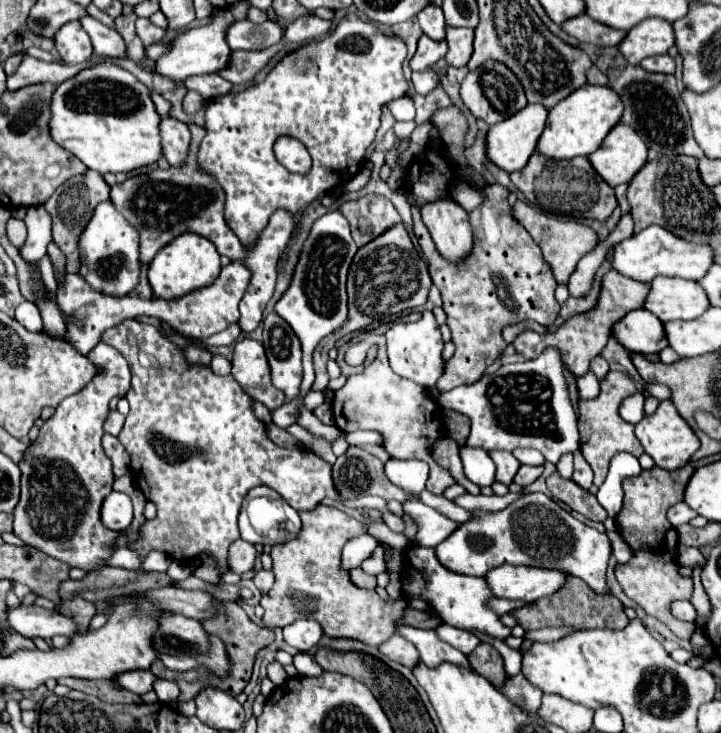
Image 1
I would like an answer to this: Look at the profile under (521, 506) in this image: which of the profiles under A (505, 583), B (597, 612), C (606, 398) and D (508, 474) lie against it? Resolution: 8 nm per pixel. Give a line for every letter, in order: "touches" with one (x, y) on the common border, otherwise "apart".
A: touches (527, 565)
B: touches (588, 585)
C: apart
D: apart

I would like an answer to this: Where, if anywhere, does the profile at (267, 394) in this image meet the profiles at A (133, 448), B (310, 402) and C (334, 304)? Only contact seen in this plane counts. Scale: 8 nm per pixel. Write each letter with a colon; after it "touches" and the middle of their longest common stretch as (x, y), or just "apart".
A: touches (241, 387)
B: apart
C: touches (279, 406)

